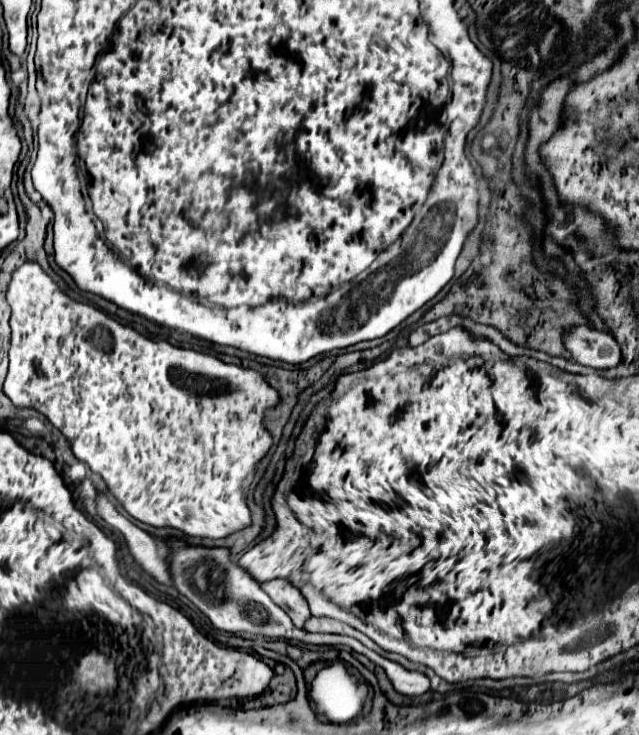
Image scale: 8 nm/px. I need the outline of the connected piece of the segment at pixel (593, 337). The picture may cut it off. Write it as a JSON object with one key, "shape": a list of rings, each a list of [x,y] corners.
{"shape":[[[575,327],[569,329],[565,335],[567,351],[571,359],[579,365],[587,365],[593,369],[611,369],[623,363],[621,347],[609,333],[589,329],[589,327]]]}

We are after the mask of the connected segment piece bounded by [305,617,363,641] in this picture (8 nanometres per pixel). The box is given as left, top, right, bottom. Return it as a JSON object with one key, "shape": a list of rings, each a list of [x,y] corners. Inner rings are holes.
{"shape":[[[311,617],[311,621],[307,621],[305,629],[311,633],[335,633],[335,635],[343,631],[343,635],[355,637],[357,641],[361,641],[361,637],[363,637],[361,631],[357,631],[345,623],[339,623],[335,619],[327,619],[327,617]]]}

